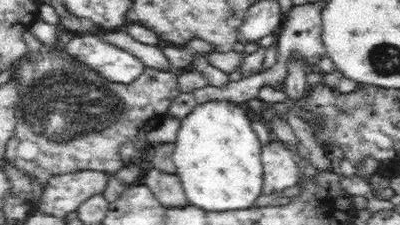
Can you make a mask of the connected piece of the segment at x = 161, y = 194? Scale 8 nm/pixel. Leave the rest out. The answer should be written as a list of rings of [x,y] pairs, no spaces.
[[[152,168],[147,175],[141,176],[140,182],[147,185],[157,201],[167,208],[191,205],[176,173],[168,174]]]

